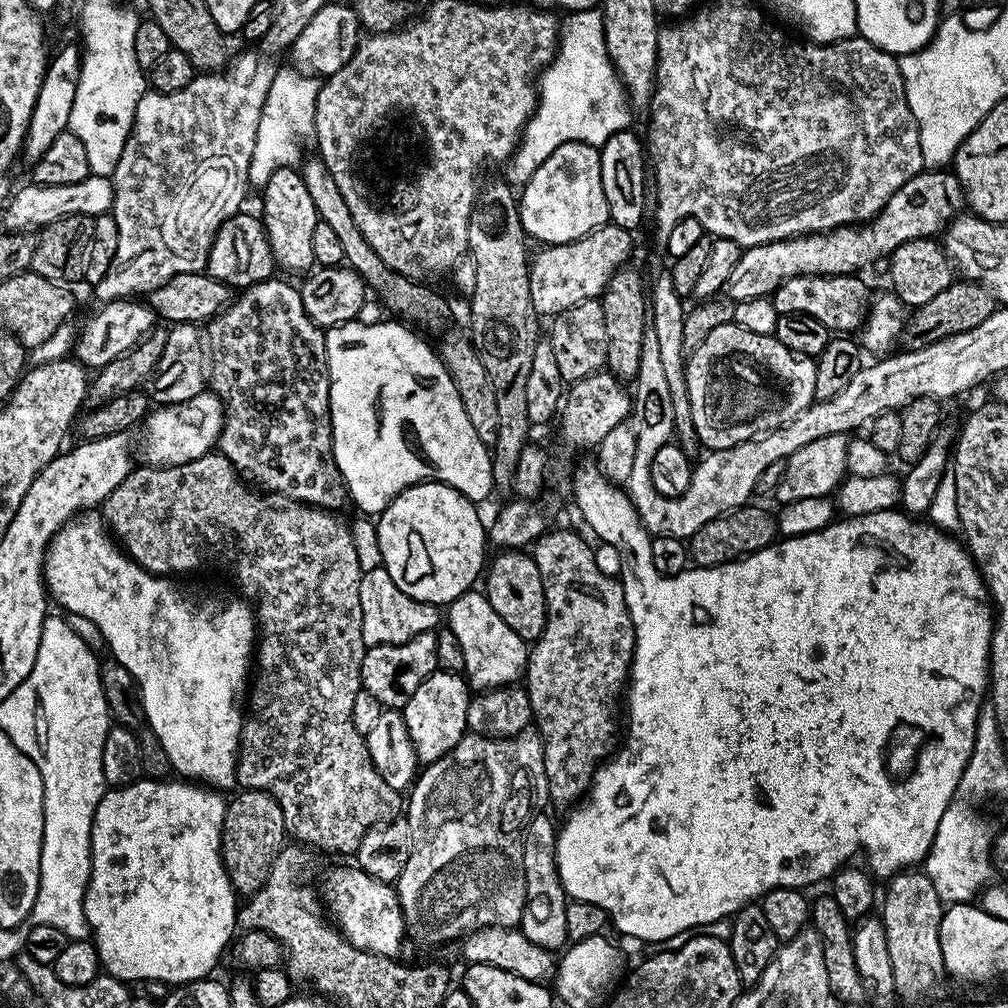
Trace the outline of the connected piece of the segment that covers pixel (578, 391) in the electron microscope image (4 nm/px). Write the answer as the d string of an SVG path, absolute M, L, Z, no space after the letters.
M601 370L593 376L587 376L575 381L567 389L562 401L562 407L558 412L560 420L560 436L568 448L588 448L599 446L602 438L614 430L614 426L625 423L629 419L628 411L634 405L633 397L630 395L623 383L617 380L611 372Z

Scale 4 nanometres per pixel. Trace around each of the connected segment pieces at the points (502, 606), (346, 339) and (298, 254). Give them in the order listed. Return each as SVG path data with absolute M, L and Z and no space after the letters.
M500 550L495 555L487 565L482 591L488 597L490 606L494 606L494 614L498 614L498 618L502 618L502 622L506 622L506 626L510 626L514 634L521 636L525 642L535 642L548 621L542 574L538 574L538 566L527 551Z
M363 320L348 321L327 329L324 333L324 345L326 346L326 362L328 363L328 389L330 390L330 422L332 423L332 449L334 450L334 462L344 479L344 485L348 487L349 501L356 503L357 513L365 517L376 518L386 510L386 506L400 492L405 492L412 484L435 482L448 484L454 490L458 490L470 501L481 502L488 495L493 495L492 483L492 457L489 445L478 438L478 430L470 423L466 410L462 406L462 398L458 394L458 386L454 386L448 367L440 358L440 353L435 347L432 348L423 340L423 335L415 336L411 327L405 323L374 322L366 324Z
M279 168L270 174L270 182L262 189L264 212L262 223L270 242L272 259L277 265L289 268L292 272L304 274L316 264L314 258L314 226L318 219L314 210L314 201L310 199L310 190L300 177L296 168Z

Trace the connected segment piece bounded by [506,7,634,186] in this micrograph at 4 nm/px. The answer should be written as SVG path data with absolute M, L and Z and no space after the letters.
M594 7L565 15L558 32L556 56L538 77L536 110L528 119L511 160L507 161L508 183L524 185L534 170L558 150L558 146L570 142L604 144L614 134L629 127L628 119L632 115L634 112L624 91L624 83L606 50L603 11Z

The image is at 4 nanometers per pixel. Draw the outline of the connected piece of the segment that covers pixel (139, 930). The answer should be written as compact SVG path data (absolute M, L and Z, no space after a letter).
M141 778L121 788L108 788L98 802L98 810L94 814L92 823L92 873L84 895L84 913L88 931L94 937L98 950L100 967L107 975L125 982L156 980L160 984L169 986L188 984L213 975L212 967L219 962L223 952L225 955L226 949L233 943L234 933L238 928L238 894L232 889L232 883L224 869L224 859L220 857L220 827L224 824L226 807L225 797L220 796L223 795L219 791L196 782L185 782L180 778L162 780Z

